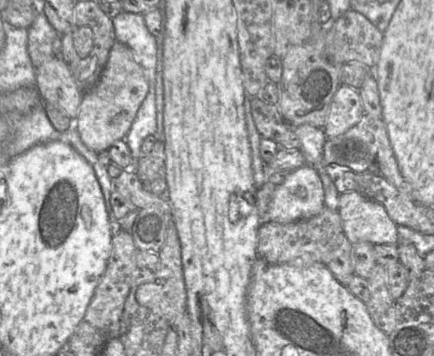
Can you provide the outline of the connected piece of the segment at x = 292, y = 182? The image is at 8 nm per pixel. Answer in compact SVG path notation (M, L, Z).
M304 165L279 184L268 208L269 221L288 223L311 218L325 207L324 188L318 171Z

